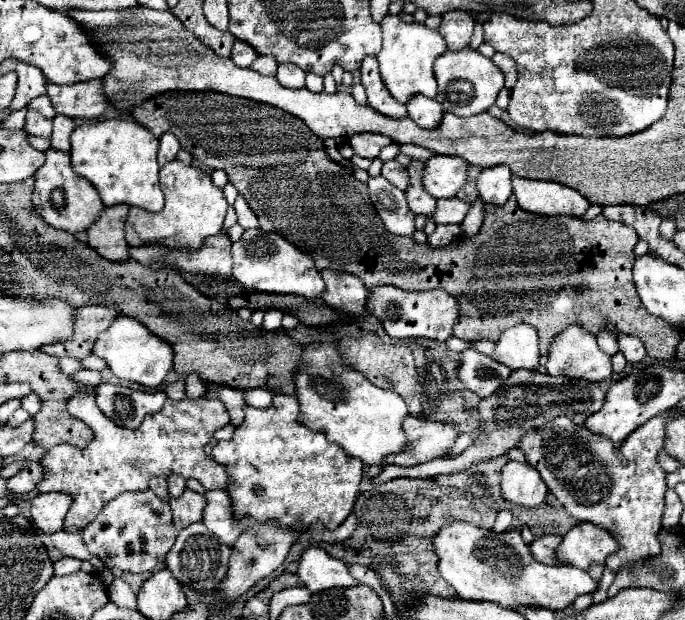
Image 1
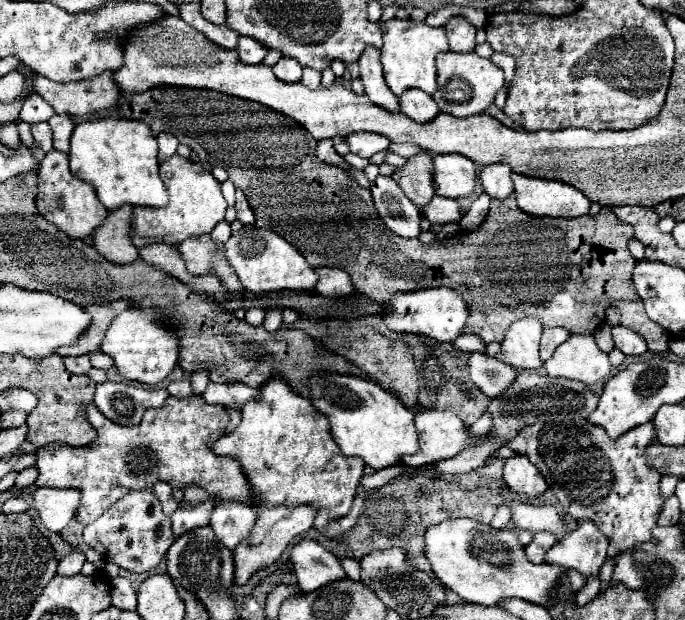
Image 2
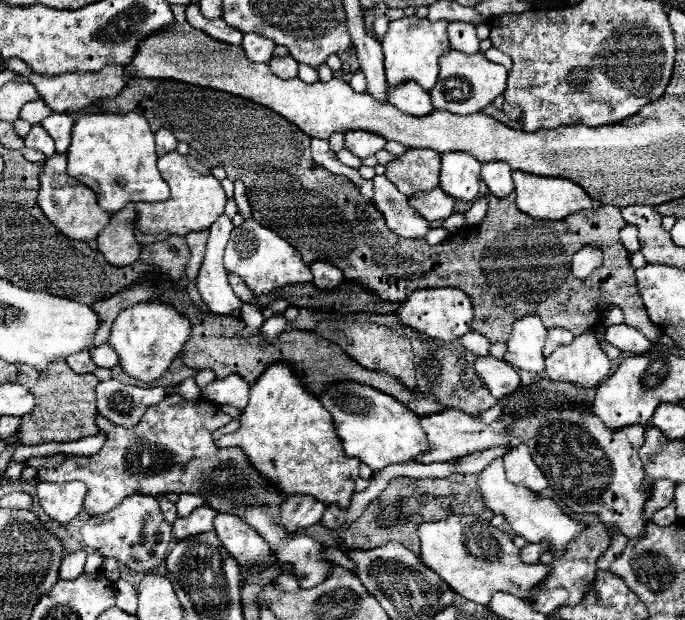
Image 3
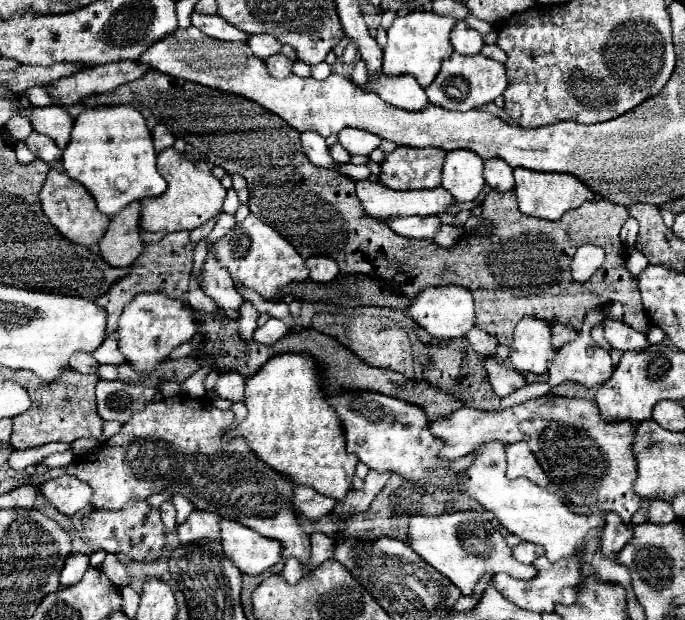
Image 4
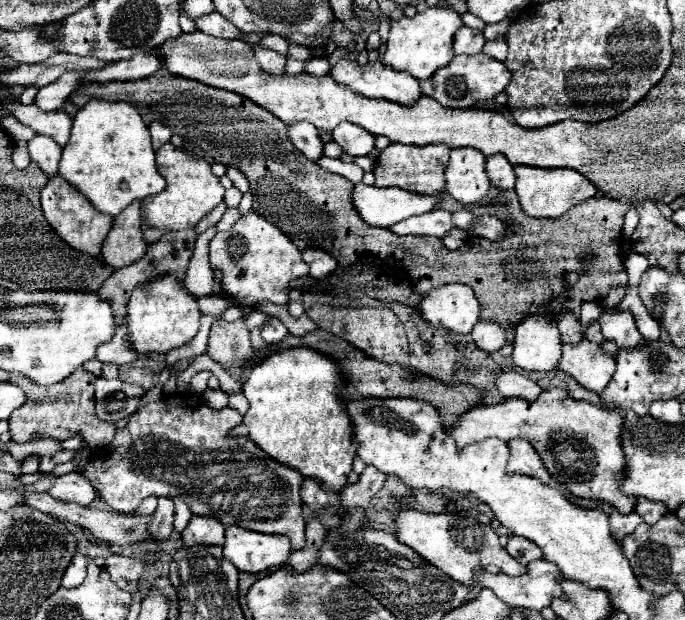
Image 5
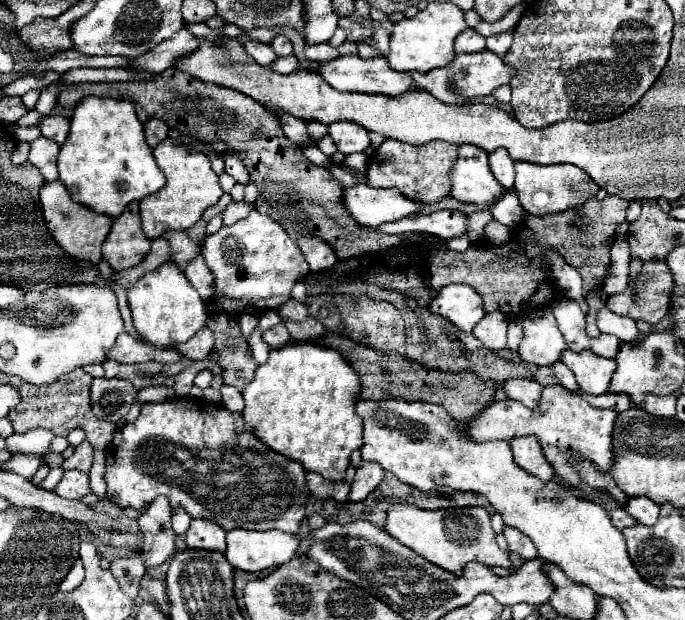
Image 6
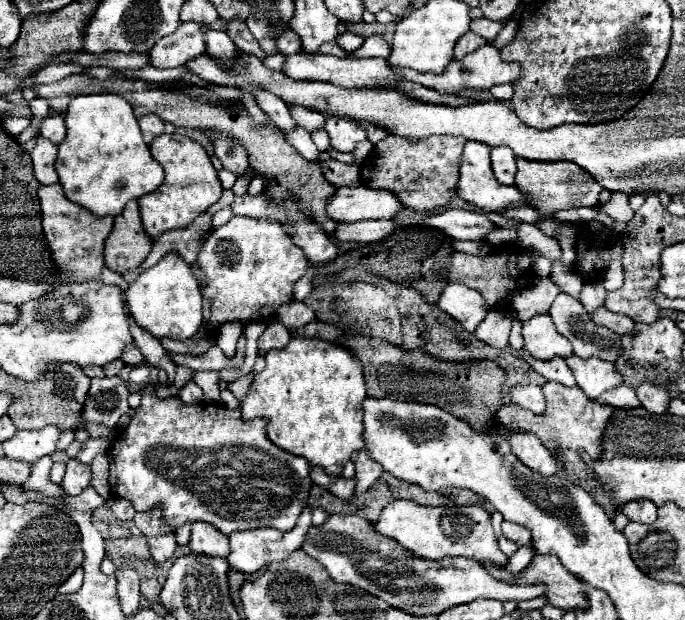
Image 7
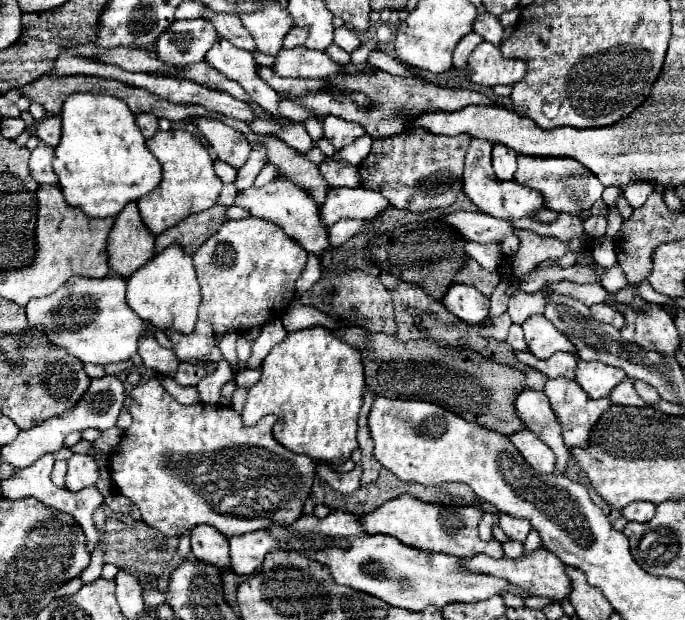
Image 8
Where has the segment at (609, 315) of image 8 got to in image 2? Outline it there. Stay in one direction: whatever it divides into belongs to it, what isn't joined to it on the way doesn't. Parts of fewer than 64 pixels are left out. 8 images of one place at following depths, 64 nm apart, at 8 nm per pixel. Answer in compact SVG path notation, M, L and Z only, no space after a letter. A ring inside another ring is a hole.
M614 326L612 340L614 340L614 346L628 356L638 356L638 354L644 354L648 350L646 340L626 326Z

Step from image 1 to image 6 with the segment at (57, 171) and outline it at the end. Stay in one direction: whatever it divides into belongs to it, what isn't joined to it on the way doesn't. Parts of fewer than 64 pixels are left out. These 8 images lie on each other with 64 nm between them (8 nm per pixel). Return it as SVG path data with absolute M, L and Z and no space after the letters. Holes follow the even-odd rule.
M60 180L48 182L40 188L40 202L42 202L46 228L48 228L50 236L54 238L54 242L60 244L60 248L68 256L76 256L78 260L84 260L88 264L98 264L96 256L102 258L102 244L112 228L112 218L108 218L104 214L96 214L94 210L74 202L68 196L68 192ZM90 256L94 256L94 258L90 258Z

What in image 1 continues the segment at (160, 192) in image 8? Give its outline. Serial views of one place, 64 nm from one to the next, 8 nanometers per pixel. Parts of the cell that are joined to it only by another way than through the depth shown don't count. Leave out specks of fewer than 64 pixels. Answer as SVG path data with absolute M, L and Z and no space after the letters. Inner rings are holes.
M172 160L160 168L160 186L166 196L166 206L160 212L148 212L142 208L130 208L125 238L130 247L146 244L162 244L168 248L200 248L204 238L220 232L228 202L222 188L214 186L208 172L186 166L180 160Z

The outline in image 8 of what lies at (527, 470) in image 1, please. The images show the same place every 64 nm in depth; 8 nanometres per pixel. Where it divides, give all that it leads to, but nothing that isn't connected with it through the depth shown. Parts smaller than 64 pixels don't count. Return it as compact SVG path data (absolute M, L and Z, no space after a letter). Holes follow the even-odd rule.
M528 428L512 434L510 440L516 444L520 454L532 468L536 468L538 472L544 472L544 474L554 472L554 462L556 462L554 452L538 436L534 436Z

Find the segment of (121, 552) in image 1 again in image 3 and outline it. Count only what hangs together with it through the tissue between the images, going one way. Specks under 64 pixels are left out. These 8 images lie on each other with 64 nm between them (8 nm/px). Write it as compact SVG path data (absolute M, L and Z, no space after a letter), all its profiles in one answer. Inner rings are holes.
M144 494L128 496L118 508L100 516L90 516L82 526L82 542L86 546L100 550L106 558L116 558L124 562L136 572L148 572L160 566L168 552L170 540L172 528L164 520L156 498Z

